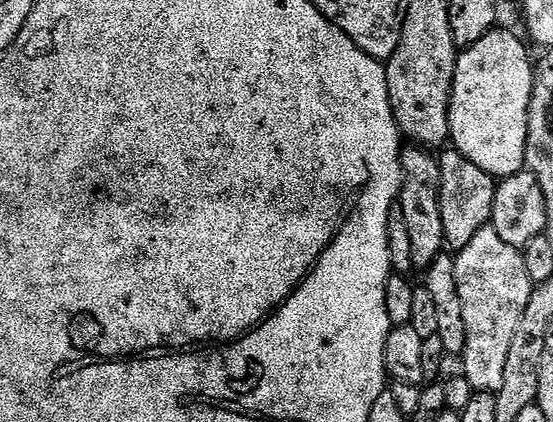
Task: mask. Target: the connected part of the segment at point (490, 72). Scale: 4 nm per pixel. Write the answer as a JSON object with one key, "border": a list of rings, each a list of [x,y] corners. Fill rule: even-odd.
{"border":[[[495,29],[480,37],[476,45],[465,48],[458,56],[450,98],[448,125],[453,150],[498,181],[526,167],[528,105],[536,63],[530,60],[531,48],[519,35]]]}

